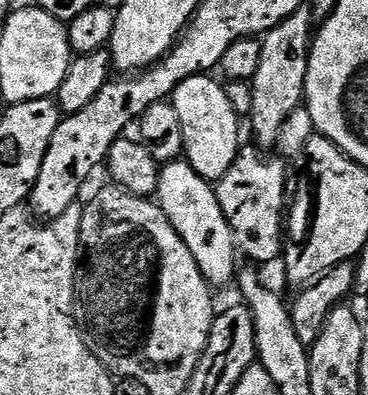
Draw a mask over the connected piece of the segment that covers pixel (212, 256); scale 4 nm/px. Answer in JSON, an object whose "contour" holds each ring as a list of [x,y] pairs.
{"contour":[[[186,159],[171,160],[161,165],[156,203],[168,222],[172,222],[176,234],[184,238],[184,246],[192,250],[192,258],[196,258],[196,266],[200,266],[200,274],[204,274],[207,284],[217,286],[229,280],[231,283],[236,276],[234,235],[232,226],[228,226],[228,218],[224,218],[224,210],[220,210],[215,185],[196,174]]]}

